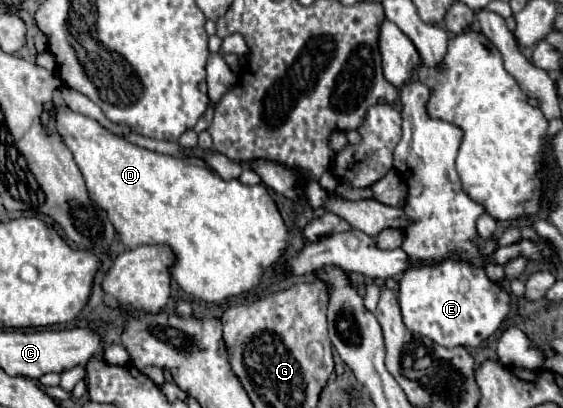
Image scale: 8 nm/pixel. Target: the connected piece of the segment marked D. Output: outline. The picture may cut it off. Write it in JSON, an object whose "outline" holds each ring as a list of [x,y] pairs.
{"outline":[[[68,107],[56,109],[56,127],[86,179],[90,199],[108,213],[120,241],[130,249],[136,249],[138,243],[166,245],[174,255],[168,271],[188,295],[208,303],[222,303],[228,297],[250,293],[260,285],[264,271],[274,267],[290,247],[288,227],[274,199],[268,195],[266,185],[260,183],[250,187],[242,185],[238,179],[224,181],[200,159],[170,157],[136,147],[112,135],[98,121],[74,113]]]}

